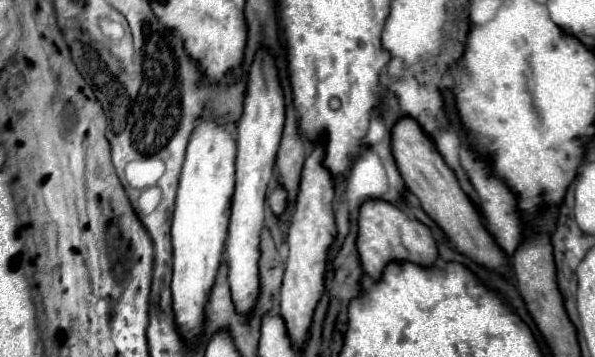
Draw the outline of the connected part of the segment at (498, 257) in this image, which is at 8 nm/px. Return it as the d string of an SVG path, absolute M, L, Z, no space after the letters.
M401 117L391 129L391 149L399 173L407 185L407 189L421 201L425 213L449 235L451 243L473 261L485 267L499 267L505 261L503 251L495 245L493 237L481 223L481 217L465 191L461 189L455 173L447 167L441 153L433 145L433 139L419 127L419 123L411 117Z

